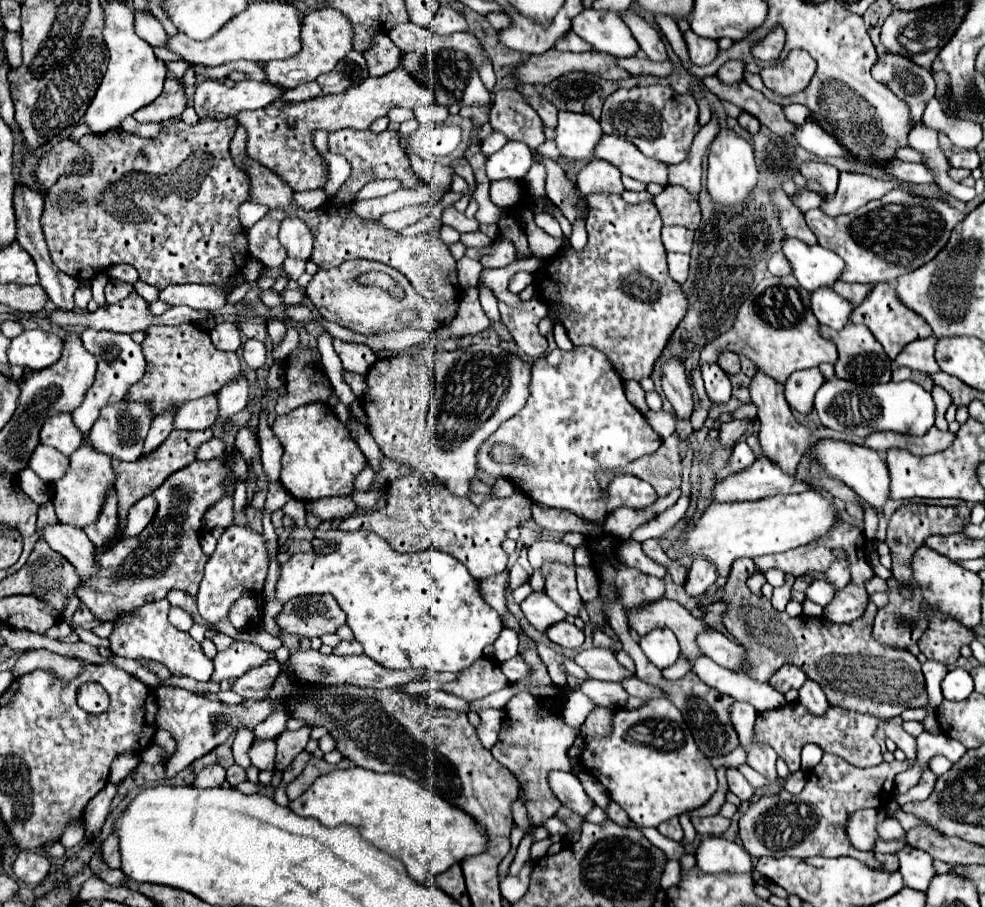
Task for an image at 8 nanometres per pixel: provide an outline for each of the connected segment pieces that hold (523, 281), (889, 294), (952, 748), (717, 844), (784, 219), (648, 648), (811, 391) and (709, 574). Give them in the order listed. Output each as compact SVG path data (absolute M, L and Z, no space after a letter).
M517 272L517 274L509 280L509 290L511 290L513 294L517 294L517 292L521 292L523 288L527 288L529 284L533 284L533 274L529 274L529 272Z
M875 284L875 288L871 290L871 296L867 296L867 300L853 310L851 322L865 324L873 332L873 336L881 342L887 356L893 360L903 350L903 346L907 346L909 342L919 340L919 338L929 338L933 334L921 316L915 316L911 310L907 310L907 308L903 308L903 304L899 304L899 298L895 296L895 290L891 284Z
M923 732L921 736L917 736L917 756L915 756L915 760L919 760L919 762L927 762L937 754L947 756L951 762L957 762L963 756L963 752L965 752L965 746L947 738L945 734L937 736L937 734Z
M703 838L697 852L697 866L707 874L751 872L751 856L737 842L725 838Z
M783 188L773 190L771 198L779 206L779 210L781 210L781 226L783 226L783 230L785 230L787 236L799 238L805 244L817 244L815 234L805 224L805 214L787 198L787 194L783 192Z
M653 630L647 636L643 636L639 640L639 646L643 650L643 654L659 668L667 668L671 664L675 664L675 660L679 658L679 644L673 636L673 632L661 632L661 630Z
M819 368L793 372L784 384L785 398L789 406L801 414L811 414L815 392L821 388L823 382L825 378Z
M695 556L693 566L689 568L689 576L685 582L685 588L691 596L699 596L703 594L715 580L717 580L717 568L711 560L707 560L705 556Z

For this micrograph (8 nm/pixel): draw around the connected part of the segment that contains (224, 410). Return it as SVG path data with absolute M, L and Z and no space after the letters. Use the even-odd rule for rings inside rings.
M239 374L239 378L225 384L217 396L219 396L219 420L229 420L247 406L249 380L245 378L245 374Z

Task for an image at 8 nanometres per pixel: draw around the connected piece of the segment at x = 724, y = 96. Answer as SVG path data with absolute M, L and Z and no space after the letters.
M707 76L703 78L703 84L707 86L709 92L717 94L721 100L729 100L741 110L753 114L763 126L773 130L777 136L793 136L795 134L795 124L789 122L783 114L783 106L775 106L775 102L767 100L761 92L753 90L749 84L739 82L739 84L721 84L717 76Z

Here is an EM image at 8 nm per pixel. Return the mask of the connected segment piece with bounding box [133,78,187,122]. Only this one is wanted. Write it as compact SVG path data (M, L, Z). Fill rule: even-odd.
M167 78L161 96L147 108L135 112L133 118L137 122L165 122L181 116L185 108L187 108L187 96L181 82L177 78Z

